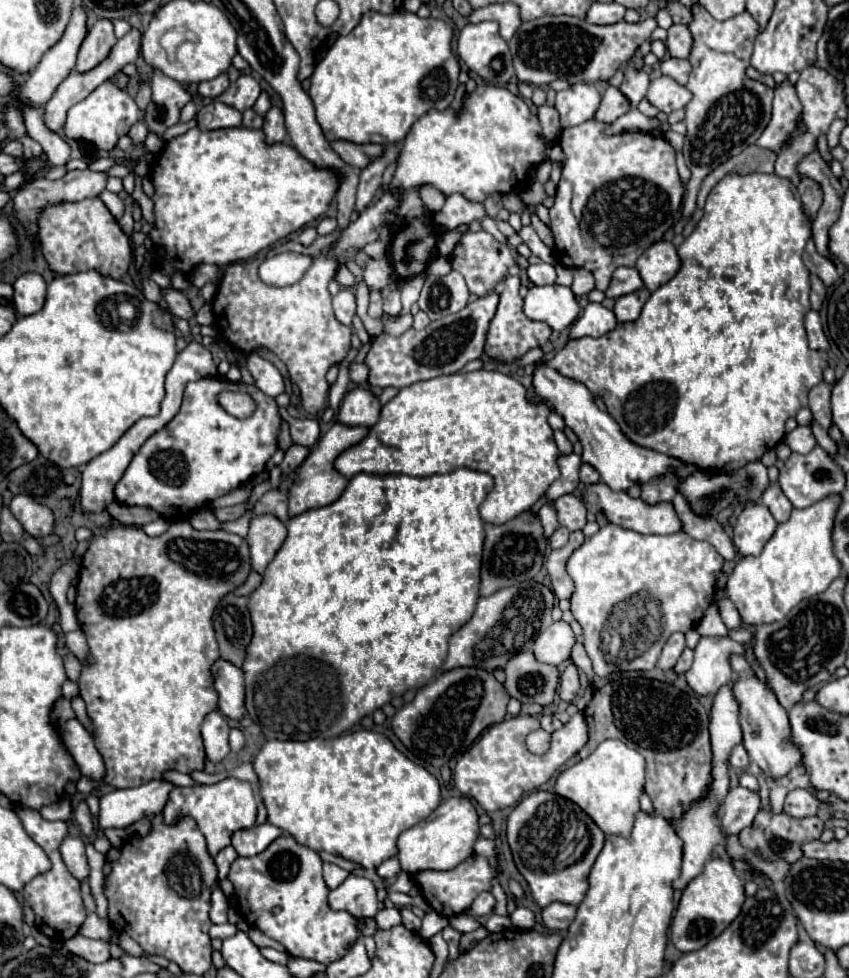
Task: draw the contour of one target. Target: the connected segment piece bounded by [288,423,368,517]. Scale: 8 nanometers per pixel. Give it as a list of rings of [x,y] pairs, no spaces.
[[[334,423],[334,425],[318,439],[318,443],[314,445],[312,453],[310,453],[310,455],[304,459],[304,463],[298,467],[298,479],[294,481],[294,485],[292,485],[292,489],[290,489],[290,509],[288,509],[290,517],[300,515],[300,513],[304,513],[304,511],[308,511],[308,509],[318,509],[318,507],[330,505],[330,503],[334,503],[334,501],[342,495],[342,491],[344,491],[346,485],[348,485],[348,479],[346,479],[342,473],[338,473],[338,471],[334,469],[334,459],[336,459],[342,451],[346,451],[348,447],[360,443],[366,435],[368,435],[368,427],[360,427],[360,425],[358,425],[358,427],[350,427],[350,425],[344,425],[344,423]]]

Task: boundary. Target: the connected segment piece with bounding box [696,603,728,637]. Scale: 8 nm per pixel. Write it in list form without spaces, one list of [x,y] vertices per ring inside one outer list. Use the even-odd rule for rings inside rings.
[[[712,603],[712,605],[708,607],[708,611],[704,613],[704,617],[702,617],[702,621],[698,623],[696,631],[698,631],[700,635],[704,635],[704,637],[708,637],[708,635],[712,635],[712,637],[728,635],[728,629],[726,629],[726,625],[724,625],[722,619],[720,619],[720,613],[718,613],[716,603]]]

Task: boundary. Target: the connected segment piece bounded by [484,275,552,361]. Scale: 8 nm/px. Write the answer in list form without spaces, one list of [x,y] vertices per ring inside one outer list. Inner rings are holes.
[[[510,275],[504,281],[504,293],[500,295],[500,303],[498,303],[498,311],[490,323],[490,331],[488,331],[488,339],[486,339],[486,355],[498,359],[498,361],[516,361],[520,359],[528,349],[540,347],[548,341],[552,329],[546,323],[540,321],[532,321],[524,315],[522,311],[522,297],[518,295],[520,289],[520,277]]]

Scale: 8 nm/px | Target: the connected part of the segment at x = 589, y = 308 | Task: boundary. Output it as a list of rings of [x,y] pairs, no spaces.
[[[588,303],[570,329],[570,337],[602,337],[618,325],[616,315],[602,303]]]

